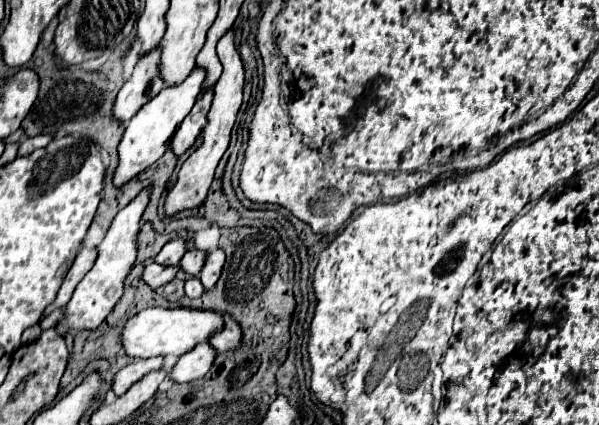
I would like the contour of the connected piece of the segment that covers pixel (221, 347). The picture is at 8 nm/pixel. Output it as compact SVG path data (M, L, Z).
M220 313L224 315L224 327L220 331L216 331L216 335L212 335L212 339L208 339L208 343L218 351L230 351L230 349L236 349L240 347L240 327L238 323L228 315L228 313Z

